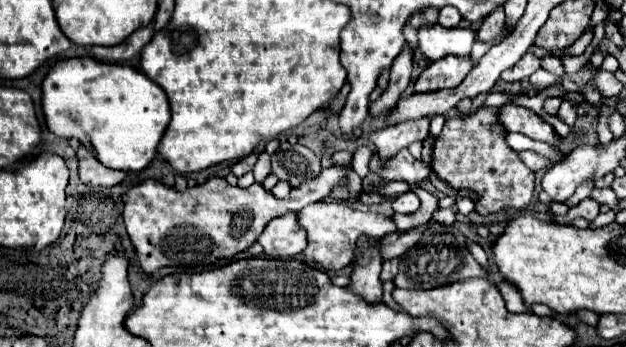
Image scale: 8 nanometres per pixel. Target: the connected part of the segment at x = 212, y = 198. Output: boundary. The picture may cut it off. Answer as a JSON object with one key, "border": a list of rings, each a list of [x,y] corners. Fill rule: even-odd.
{"border":[[[353,164],[325,168],[313,180],[305,182],[299,188],[293,188],[291,194],[283,200],[263,190],[261,184],[239,188],[229,186],[223,178],[211,178],[209,182],[185,188],[183,192],[165,186],[159,180],[145,180],[123,194],[123,220],[139,264],[145,272],[151,274],[163,266],[211,266],[219,262],[219,258],[231,258],[247,250],[257,240],[269,220],[287,212],[299,212],[307,204],[319,202],[329,196],[335,186],[347,182],[349,172],[353,172]]]}

